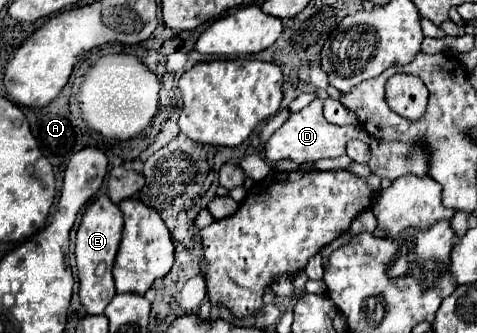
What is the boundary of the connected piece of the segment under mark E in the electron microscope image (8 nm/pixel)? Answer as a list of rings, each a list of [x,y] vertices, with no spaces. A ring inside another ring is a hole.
[[[100,195],[94,203],[90,203],[82,215],[80,227],[76,231],[76,269],[80,279],[80,301],[86,307],[90,315],[102,313],[106,305],[116,295],[116,289],[112,287],[112,267],[114,257],[118,253],[122,237],[122,211],[118,205],[114,205],[108,195]]]

